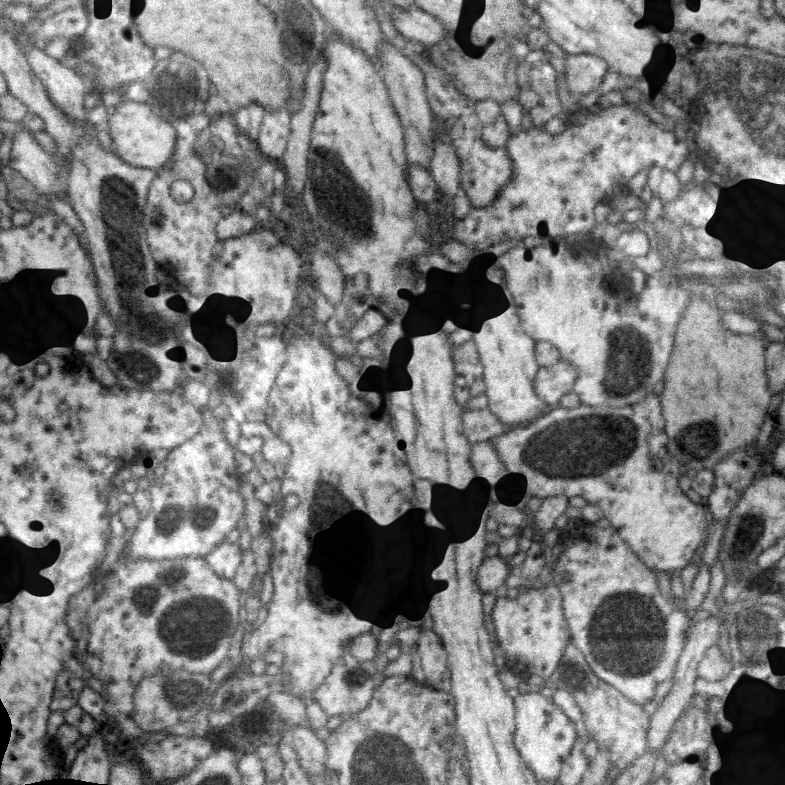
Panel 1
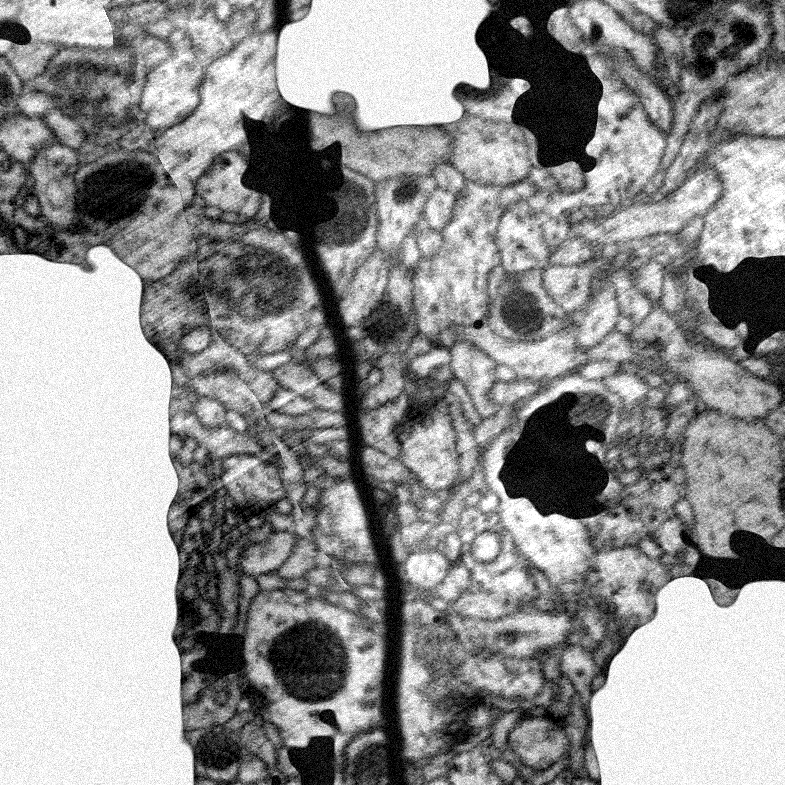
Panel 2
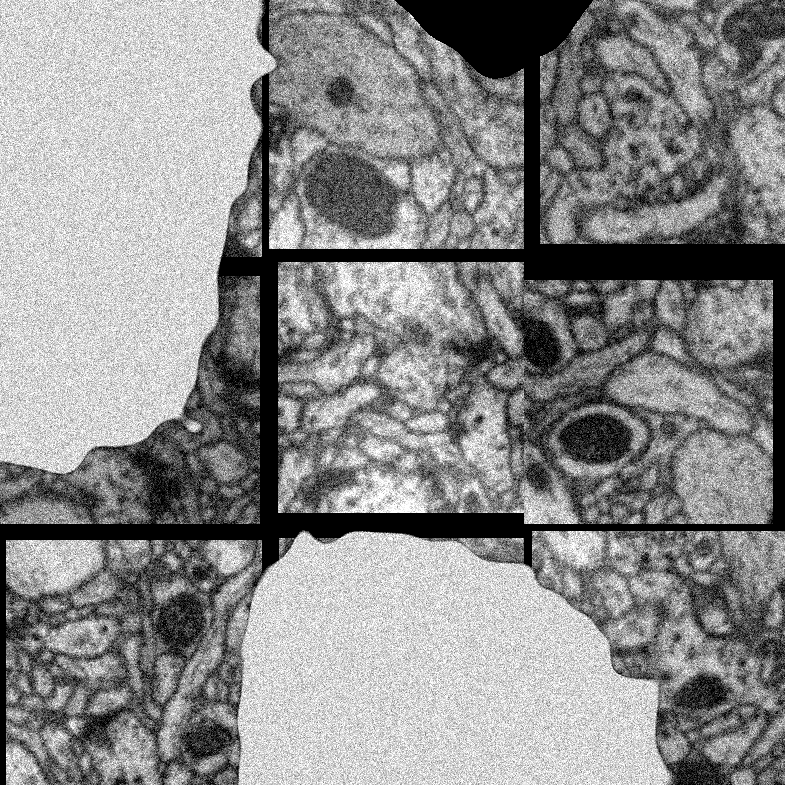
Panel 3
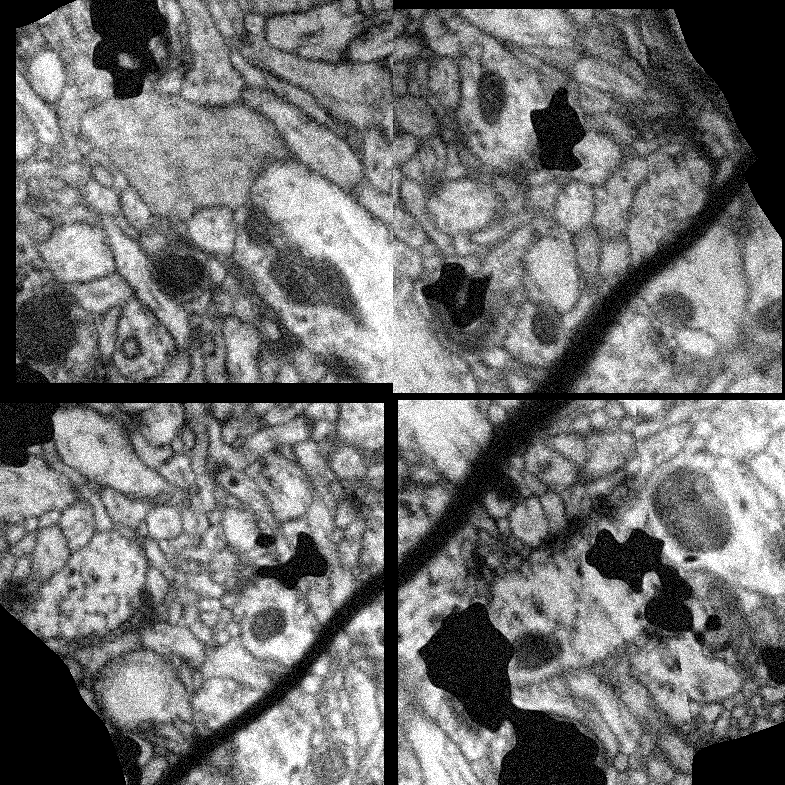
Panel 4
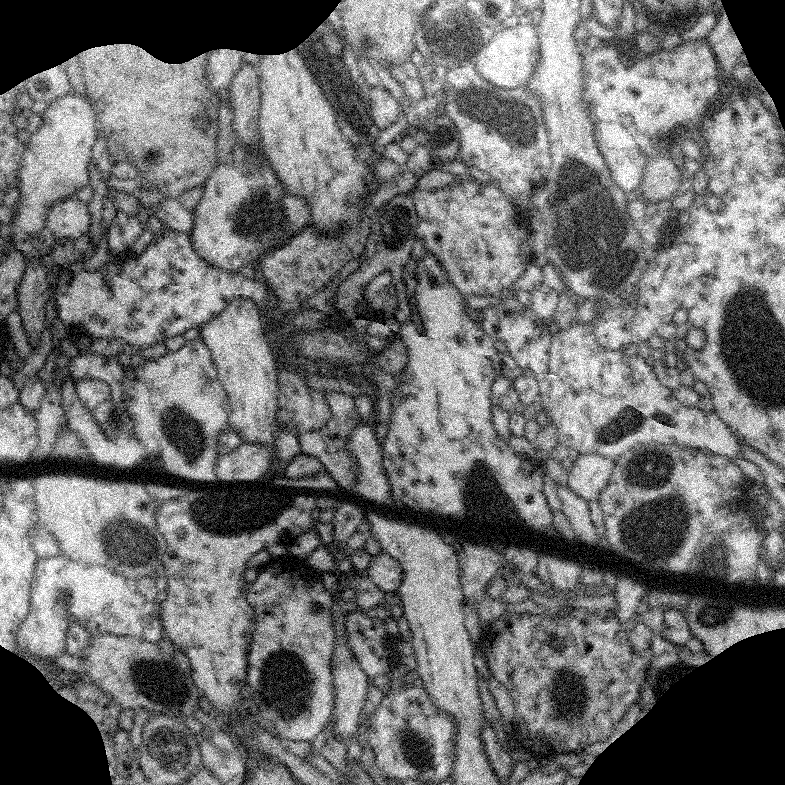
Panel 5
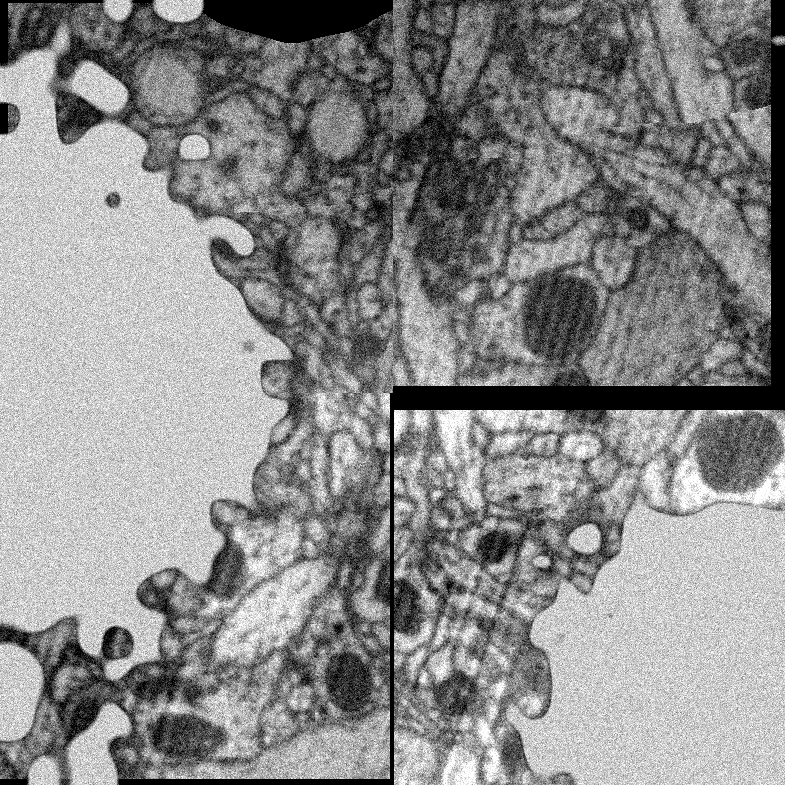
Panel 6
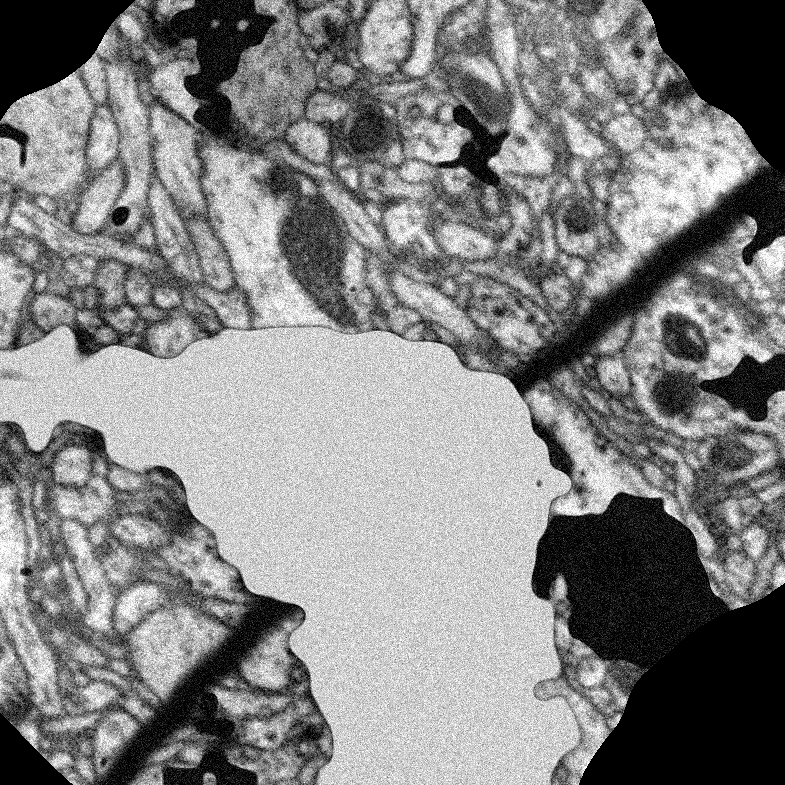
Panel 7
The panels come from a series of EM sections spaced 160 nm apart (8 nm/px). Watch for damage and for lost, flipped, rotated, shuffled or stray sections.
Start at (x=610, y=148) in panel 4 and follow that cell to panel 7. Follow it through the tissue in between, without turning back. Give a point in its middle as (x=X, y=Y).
(x=71, y=468)

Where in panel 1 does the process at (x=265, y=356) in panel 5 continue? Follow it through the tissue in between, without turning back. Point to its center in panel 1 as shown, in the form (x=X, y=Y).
(x=510, y=370)

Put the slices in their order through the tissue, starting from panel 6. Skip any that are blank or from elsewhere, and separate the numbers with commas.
6, 2, 3, 4, 7, 1, 5

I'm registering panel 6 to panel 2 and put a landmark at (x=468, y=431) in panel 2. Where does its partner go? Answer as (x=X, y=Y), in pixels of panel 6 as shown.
(x=381, y=502)

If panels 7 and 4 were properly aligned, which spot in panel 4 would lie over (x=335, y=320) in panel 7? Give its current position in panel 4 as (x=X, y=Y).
(x=367, y=313)

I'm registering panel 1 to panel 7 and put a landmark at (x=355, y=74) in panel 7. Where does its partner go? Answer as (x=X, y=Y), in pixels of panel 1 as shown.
(x=194, y=130)

